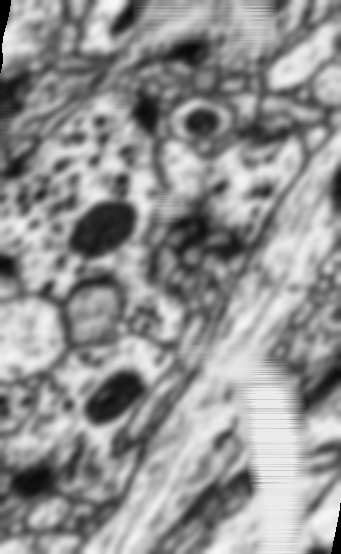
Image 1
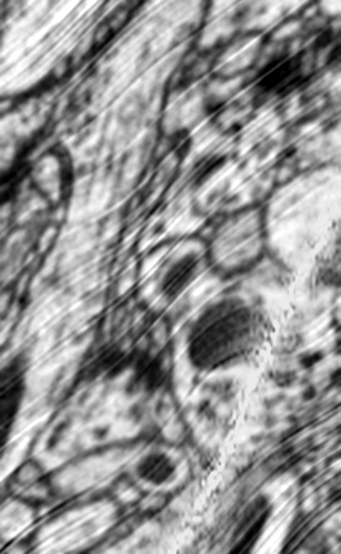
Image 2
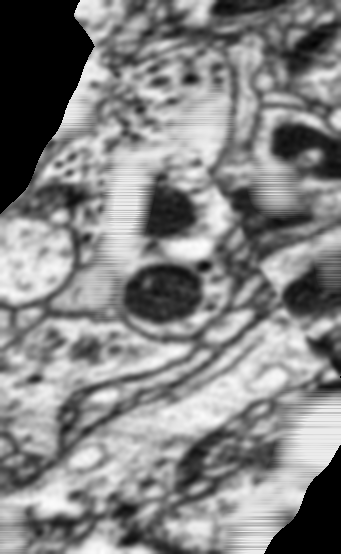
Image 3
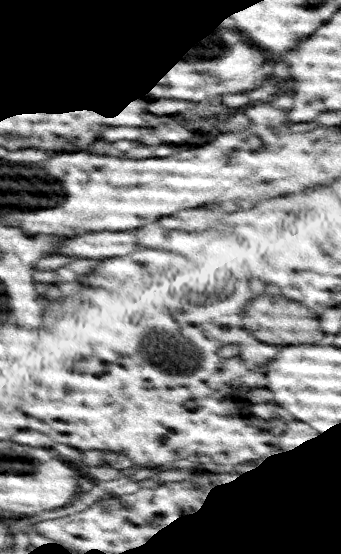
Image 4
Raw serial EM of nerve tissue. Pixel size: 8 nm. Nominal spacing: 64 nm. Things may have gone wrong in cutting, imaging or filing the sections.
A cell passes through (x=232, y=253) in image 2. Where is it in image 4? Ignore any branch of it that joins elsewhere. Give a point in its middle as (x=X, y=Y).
(x=278, y=321)

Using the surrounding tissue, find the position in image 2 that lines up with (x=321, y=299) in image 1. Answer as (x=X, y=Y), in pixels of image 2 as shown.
(x=31, y=260)

